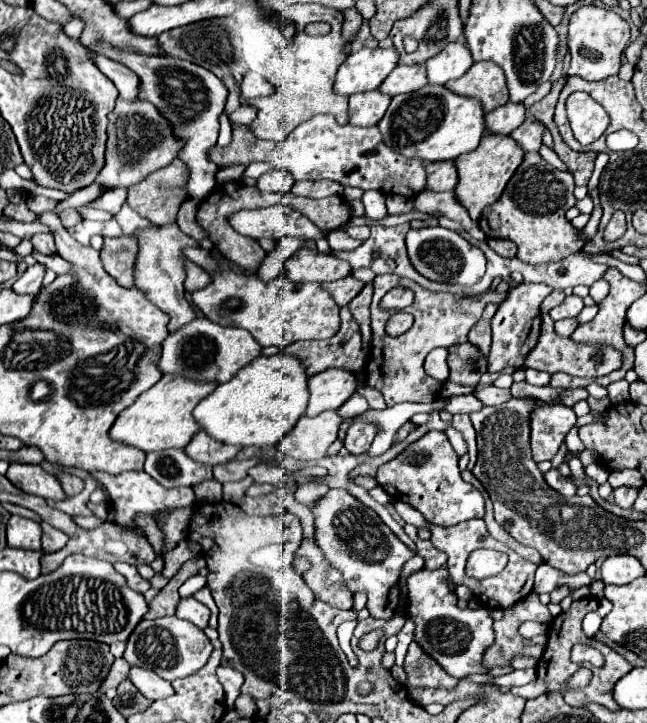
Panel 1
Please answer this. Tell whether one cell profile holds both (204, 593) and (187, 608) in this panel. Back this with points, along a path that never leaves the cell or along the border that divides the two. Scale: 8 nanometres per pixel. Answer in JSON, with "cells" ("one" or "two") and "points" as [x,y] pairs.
{"cells":"two","points":[[193,596],[194,599],[197,599],[198,601],[200,601],[200,603],[204,603],[206,607],[210,608],[211,615],[209,618],[208,626]]}

